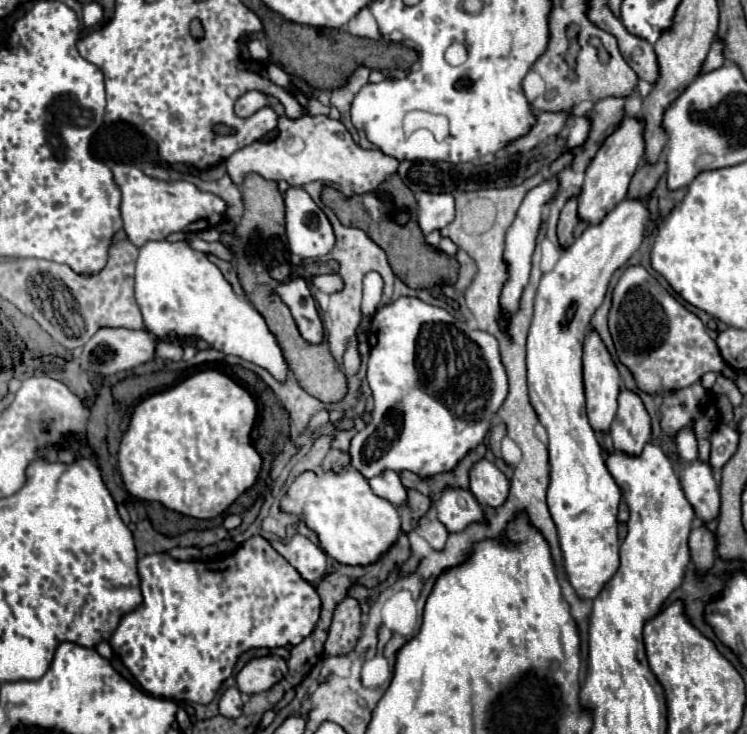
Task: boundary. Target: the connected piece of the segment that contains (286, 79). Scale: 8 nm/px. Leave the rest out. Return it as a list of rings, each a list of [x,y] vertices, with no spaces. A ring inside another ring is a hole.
[[[269,65],[267,67],[267,73],[269,73],[269,79],[275,83],[275,85],[279,85],[279,87],[283,87],[283,89],[287,89],[289,91],[289,85],[291,85],[291,77],[283,71],[283,69],[279,69],[277,65]]]

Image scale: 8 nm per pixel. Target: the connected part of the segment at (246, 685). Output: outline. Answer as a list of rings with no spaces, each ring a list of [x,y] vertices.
[[[265,655],[255,657],[245,663],[245,667],[237,673],[237,689],[245,695],[261,693],[271,689],[277,681],[281,681],[287,675],[287,665],[277,655]]]

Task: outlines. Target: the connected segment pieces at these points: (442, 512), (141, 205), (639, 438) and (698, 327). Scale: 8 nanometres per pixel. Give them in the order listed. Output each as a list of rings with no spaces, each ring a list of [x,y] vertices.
[[[447,487],[441,491],[441,495],[435,499],[435,515],[437,519],[447,527],[447,531],[457,533],[463,531],[473,521],[483,521],[483,511],[467,489],[453,489]]]
[[[115,163],[113,175],[115,175],[115,183],[123,193],[123,201],[121,201],[123,229],[129,241],[135,243],[137,247],[145,245],[147,241],[161,241],[169,233],[205,231],[209,227],[215,227],[227,213],[227,203],[219,195],[199,191],[189,181],[153,179],[145,175],[139,167],[125,163]]]
[[[631,391],[619,393],[619,409],[611,425],[611,439],[617,453],[639,455],[651,439],[651,417],[641,399]]]
[[[641,265],[629,267],[619,283],[613,289],[611,297],[611,309],[609,309],[609,333],[615,343],[615,351],[619,361],[631,371],[637,387],[649,395],[663,395],[669,391],[679,391],[683,387],[693,385],[699,381],[699,377],[707,371],[721,373],[727,365],[721,357],[717,343],[707,335],[703,321],[691,313],[687,307],[683,307],[667,289],[663,289],[657,279]]]

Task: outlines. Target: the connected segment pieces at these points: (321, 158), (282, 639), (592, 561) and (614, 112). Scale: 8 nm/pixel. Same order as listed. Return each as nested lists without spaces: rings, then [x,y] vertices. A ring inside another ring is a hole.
[[[305,115],[301,119],[287,119],[281,117],[279,137],[271,143],[251,143],[237,153],[233,153],[229,159],[225,159],[227,173],[235,185],[241,185],[247,173],[261,171],[267,179],[273,181],[287,181],[291,187],[301,187],[309,181],[323,181],[323,183],[335,183],[341,189],[347,189],[351,193],[363,195],[369,191],[375,191],[381,181],[385,181],[389,175],[397,173],[399,161],[395,157],[389,157],[381,153],[381,149],[361,149],[345,129],[341,121],[317,115]]]
[[[251,537],[247,539],[245,543],[241,543],[241,547],[225,557],[225,569],[219,567],[219,565],[213,565],[213,563],[203,563],[203,561],[175,561],[173,557],[169,557],[167,553],[155,553],[155,555],[145,555],[137,561],[137,571],[139,571],[139,577],[141,577],[141,595],[143,595],[143,601],[137,609],[133,609],[131,613],[123,615],[119,627],[115,629],[113,637],[109,639],[113,651],[123,659],[125,667],[133,673],[133,677],[139,681],[139,685],[155,695],[155,697],[165,697],[165,699],[173,699],[173,701],[195,701],[195,703],[209,703],[221,683],[233,673],[233,665],[237,661],[237,657],[241,653],[245,653],[247,649],[253,649],[253,647],[269,647],[269,649],[275,649],[275,647],[295,647],[297,643],[301,643],[303,637],[309,637],[315,629],[315,623],[319,619],[319,611],[321,611],[321,599],[317,595],[317,591],[305,581],[301,579],[301,575],[263,539],[263,537]]]
[[[639,199],[621,201],[599,225],[589,225],[567,249],[561,251],[557,265],[545,273],[539,281],[535,293],[535,313],[527,337],[527,381],[529,381],[529,399],[531,405],[547,429],[549,435],[549,491],[547,505],[551,517],[557,525],[563,567],[567,579],[579,599],[595,599],[603,585],[613,577],[619,567],[619,539],[617,539],[617,507],[621,501],[621,491],[613,481],[601,447],[595,439],[595,433],[587,421],[585,413],[585,393],[583,393],[583,371],[581,371],[581,355],[583,355],[583,339],[585,329],[589,327],[591,315],[601,305],[611,275],[623,267],[629,257],[639,249],[645,239],[645,223],[649,219],[649,209]]]
[[[607,97],[595,103],[595,107],[589,113],[591,119],[591,133],[589,139],[581,149],[575,151],[575,161],[573,161],[573,171],[585,171],[589,161],[595,157],[597,149],[603,145],[603,141],[619,129],[623,117],[625,117],[625,105],[627,97]]]

